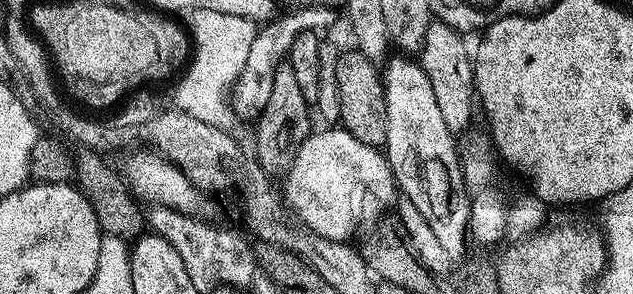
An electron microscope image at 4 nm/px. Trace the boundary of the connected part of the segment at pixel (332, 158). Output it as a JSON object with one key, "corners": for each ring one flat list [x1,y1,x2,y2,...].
{"corners":[[325,127,322,130,322,133,310,132,296,146,297,154,293,162,292,157,288,162,285,201,304,228,332,241,349,241,353,224,357,221,357,200,364,195,368,185,375,200,387,200,393,193,395,169,378,146,359,143,359,139,344,127]]}

